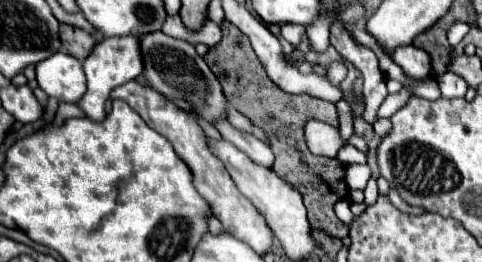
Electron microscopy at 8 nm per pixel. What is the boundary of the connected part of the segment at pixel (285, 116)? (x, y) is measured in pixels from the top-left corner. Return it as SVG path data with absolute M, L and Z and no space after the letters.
M224 22L222 26L224 38L222 42L210 50L210 54L204 58L212 72L216 74L224 96L228 98L230 106L234 106L240 114L244 114L254 126L260 126L266 132L268 144L274 152L274 166L272 170L296 186L300 190L304 204L308 208L308 220L312 230L322 230L332 238L344 238L348 236L348 226L342 224L334 214L334 204L344 200L348 196L348 184L346 184L346 166L340 160L314 156L304 140L304 126L310 118L322 120L334 128L338 128L338 116L336 106L332 102L314 98L310 94L286 94L282 88L278 88L266 74L262 62L258 60L256 52L252 50L248 38L244 38L240 32L234 30L230 22Z

